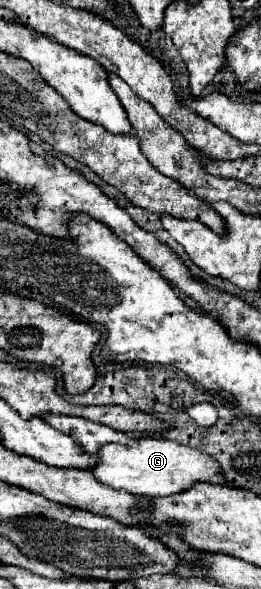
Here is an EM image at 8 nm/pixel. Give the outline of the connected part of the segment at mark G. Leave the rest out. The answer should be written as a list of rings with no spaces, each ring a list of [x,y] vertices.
[[[45,415],[43,417],[55,429],[73,437],[85,453],[99,457],[99,465],[91,469],[91,473],[105,485],[113,489],[125,489],[135,495],[147,497],[165,497],[171,493],[183,493],[197,483],[211,483],[211,485],[225,485],[225,475],[221,465],[213,461],[203,451],[179,445],[171,439],[133,439],[125,433],[113,431],[105,425],[93,423],[81,417],[67,417],[67,415]]]

